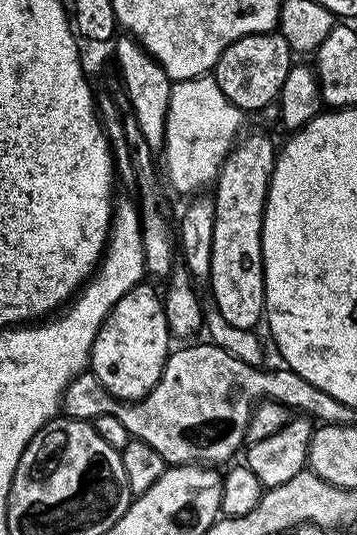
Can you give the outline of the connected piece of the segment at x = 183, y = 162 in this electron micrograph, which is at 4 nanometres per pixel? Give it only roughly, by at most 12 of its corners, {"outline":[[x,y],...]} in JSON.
{"outline":[[213,77],[174,83],[160,159],[180,194],[205,192],[244,112]]}

